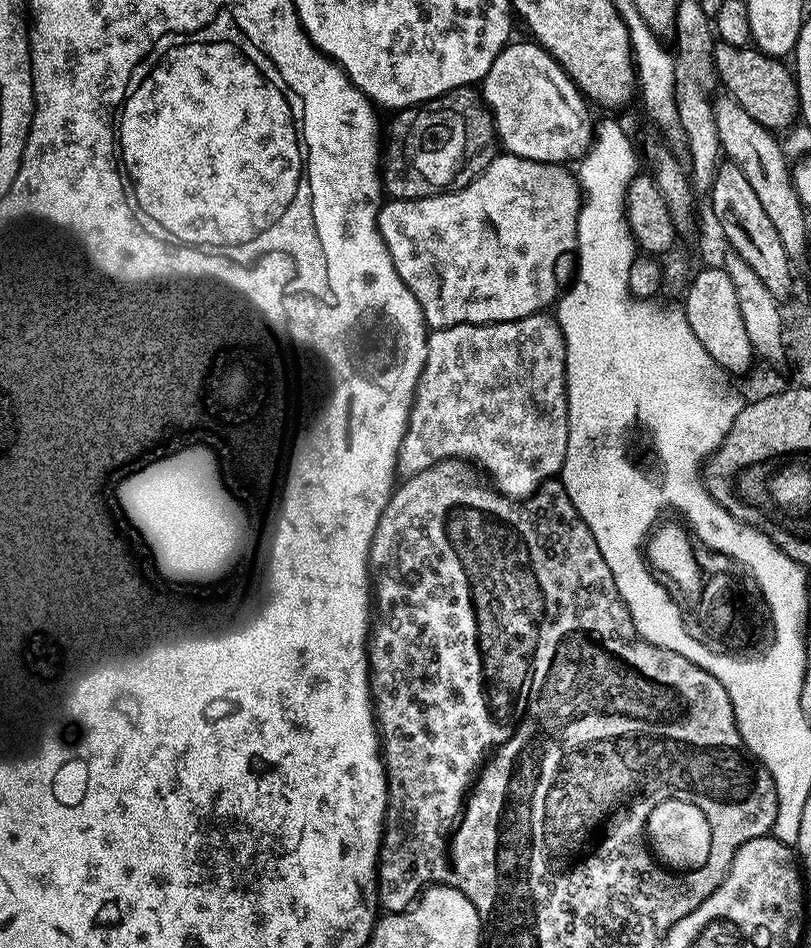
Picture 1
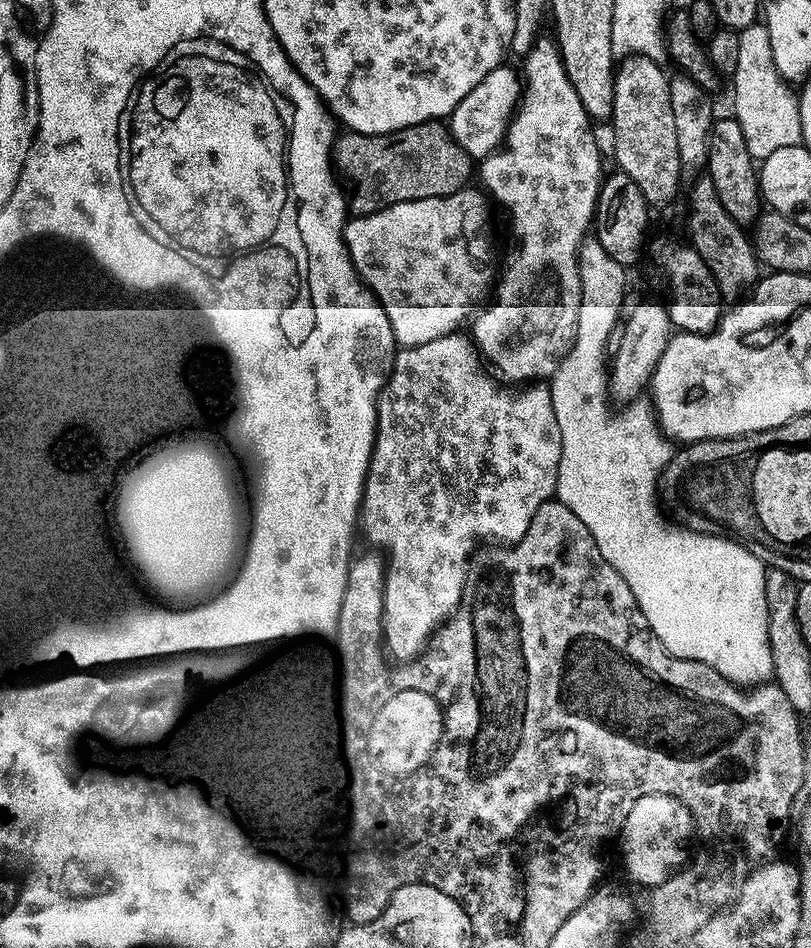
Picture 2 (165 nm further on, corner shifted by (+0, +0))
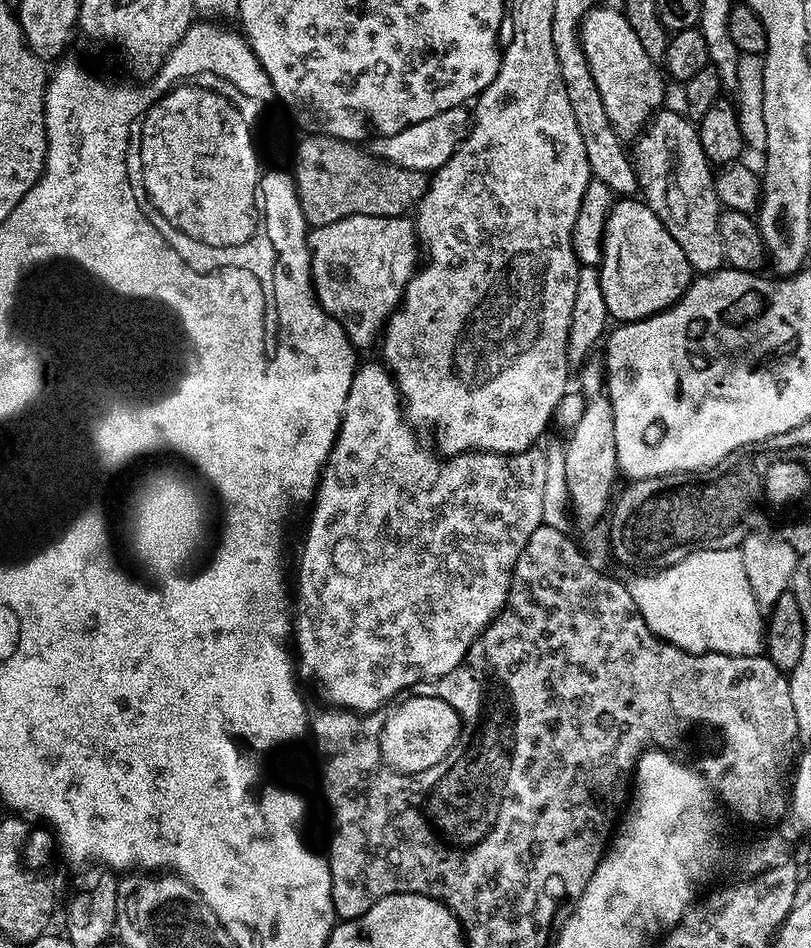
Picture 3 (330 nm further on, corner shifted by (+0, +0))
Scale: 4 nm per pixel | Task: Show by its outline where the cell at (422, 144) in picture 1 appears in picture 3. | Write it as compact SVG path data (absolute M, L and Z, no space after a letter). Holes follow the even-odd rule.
M315 134L303 138L296 148L296 165L291 165L290 171L296 181L298 202L312 228L358 214L403 216L415 209L428 188L429 177L425 173L381 160L359 143Z

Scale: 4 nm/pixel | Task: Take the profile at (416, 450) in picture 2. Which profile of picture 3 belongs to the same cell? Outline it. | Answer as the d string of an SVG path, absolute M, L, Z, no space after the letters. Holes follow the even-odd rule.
M361 363L357 367L354 378L350 382L350 394L346 394L346 406L344 413L340 419L340 429L336 435L334 446L328 455L328 461L324 463L324 468L320 471L320 483L316 486L316 494L310 505L312 517L308 520L308 533L304 536L304 549L300 552L300 577L297 578L296 584L294 580L294 615L292 618L292 635L291 639L294 641L294 660L298 665L298 676L301 681L309 680L314 687L320 691L321 701L327 702L334 708L346 708L350 712L363 714L365 712L379 712L385 706L387 700L395 698L399 692L407 693L409 688L415 683L420 683L423 680L438 679L439 676L449 674L454 666L458 666L463 656L467 651L474 647L477 643L475 640L479 638L480 631L487 629L491 625L492 619L499 612L500 607L508 600L508 587L512 581L512 571L518 562L518 558L522 554L522 550L526 546L526 542L530 542L530 534L534 534L534 530L538 530L538 526L544 523L544 515L542 514L542 498L546 498L546 462L547 455L543 451L539 452L539 447L533 446L527 448L524 452L463 452L457 456L449 456L441 458L431 447L428 448L419 440L417 429L413 428L408 423L402 401L400 399L400 391L396 389L396 382L392 378L391 372L383 363L364 364Z

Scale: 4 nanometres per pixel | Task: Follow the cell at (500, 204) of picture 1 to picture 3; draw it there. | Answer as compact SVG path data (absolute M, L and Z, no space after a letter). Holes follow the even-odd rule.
M358 214L350 218L342 218L338 222L330 222L321 228L312 228L308 237L308 250L312 253L312 287L316 298L319 300L329 316L334 316L336 321L344 328L345 334L350 338L350 342L357 349L363 350L377 343L378 337L383 333L384 325L388 323L393 312L400 307L400 299L404 296L406 286L410 278L416 273L416 269L422 260L422 245L416 235L416 225L407 215L403 216L367 216Z

